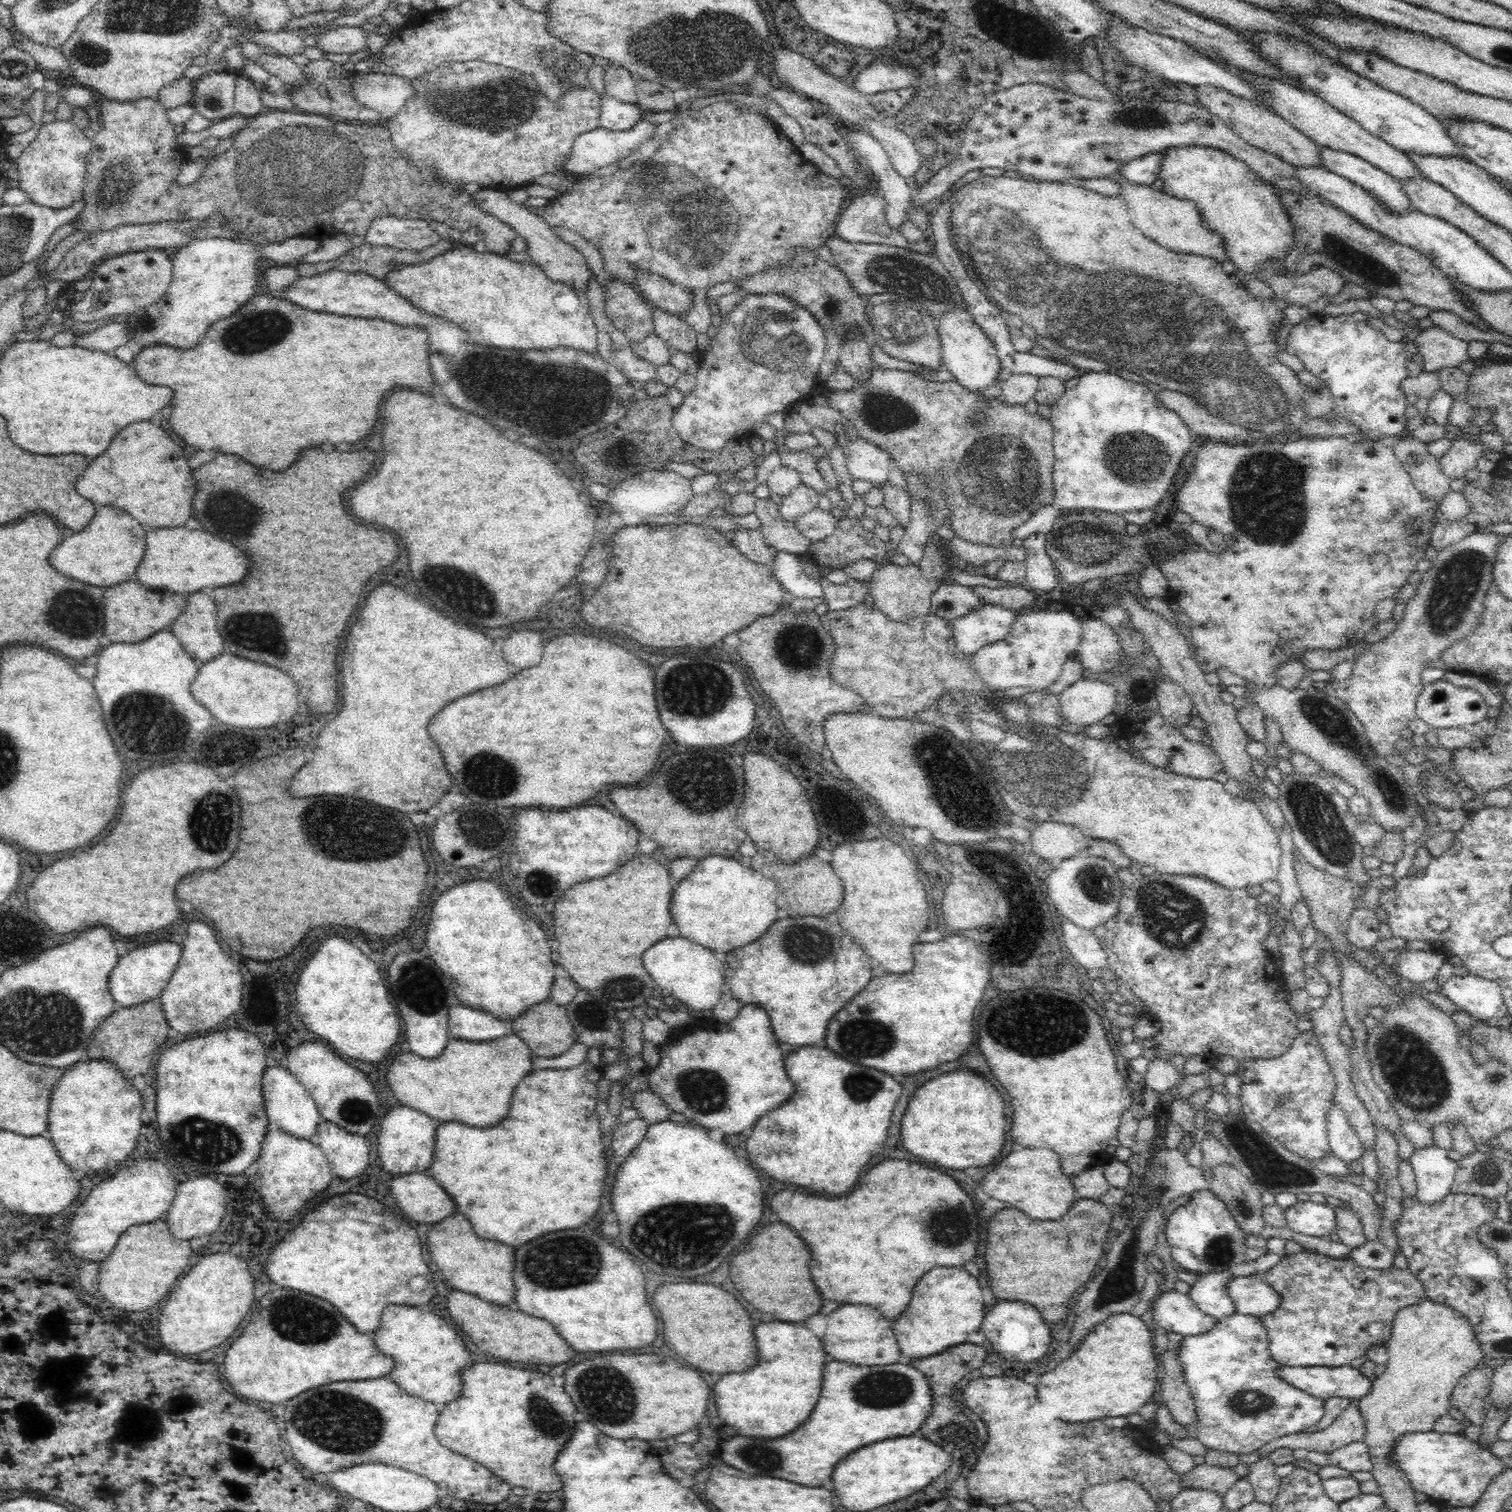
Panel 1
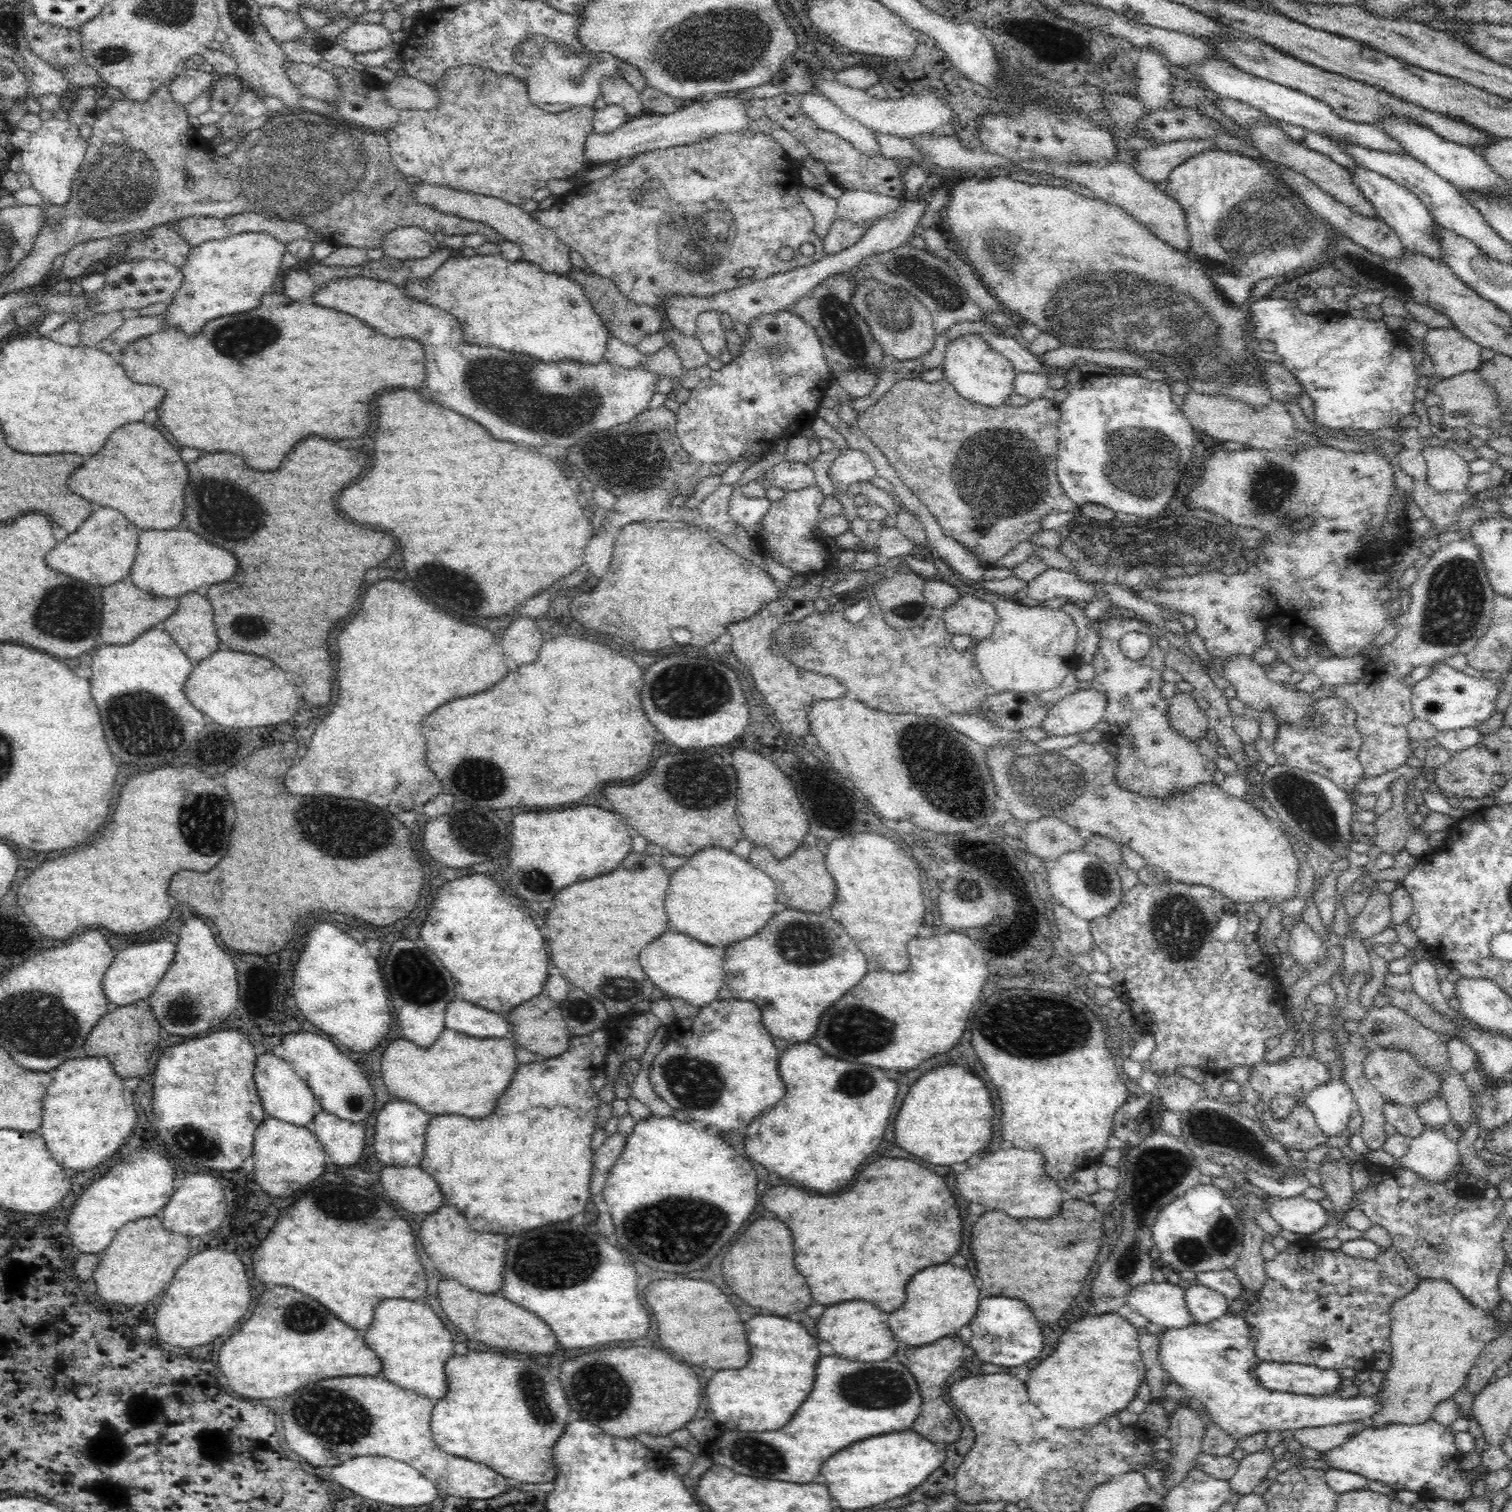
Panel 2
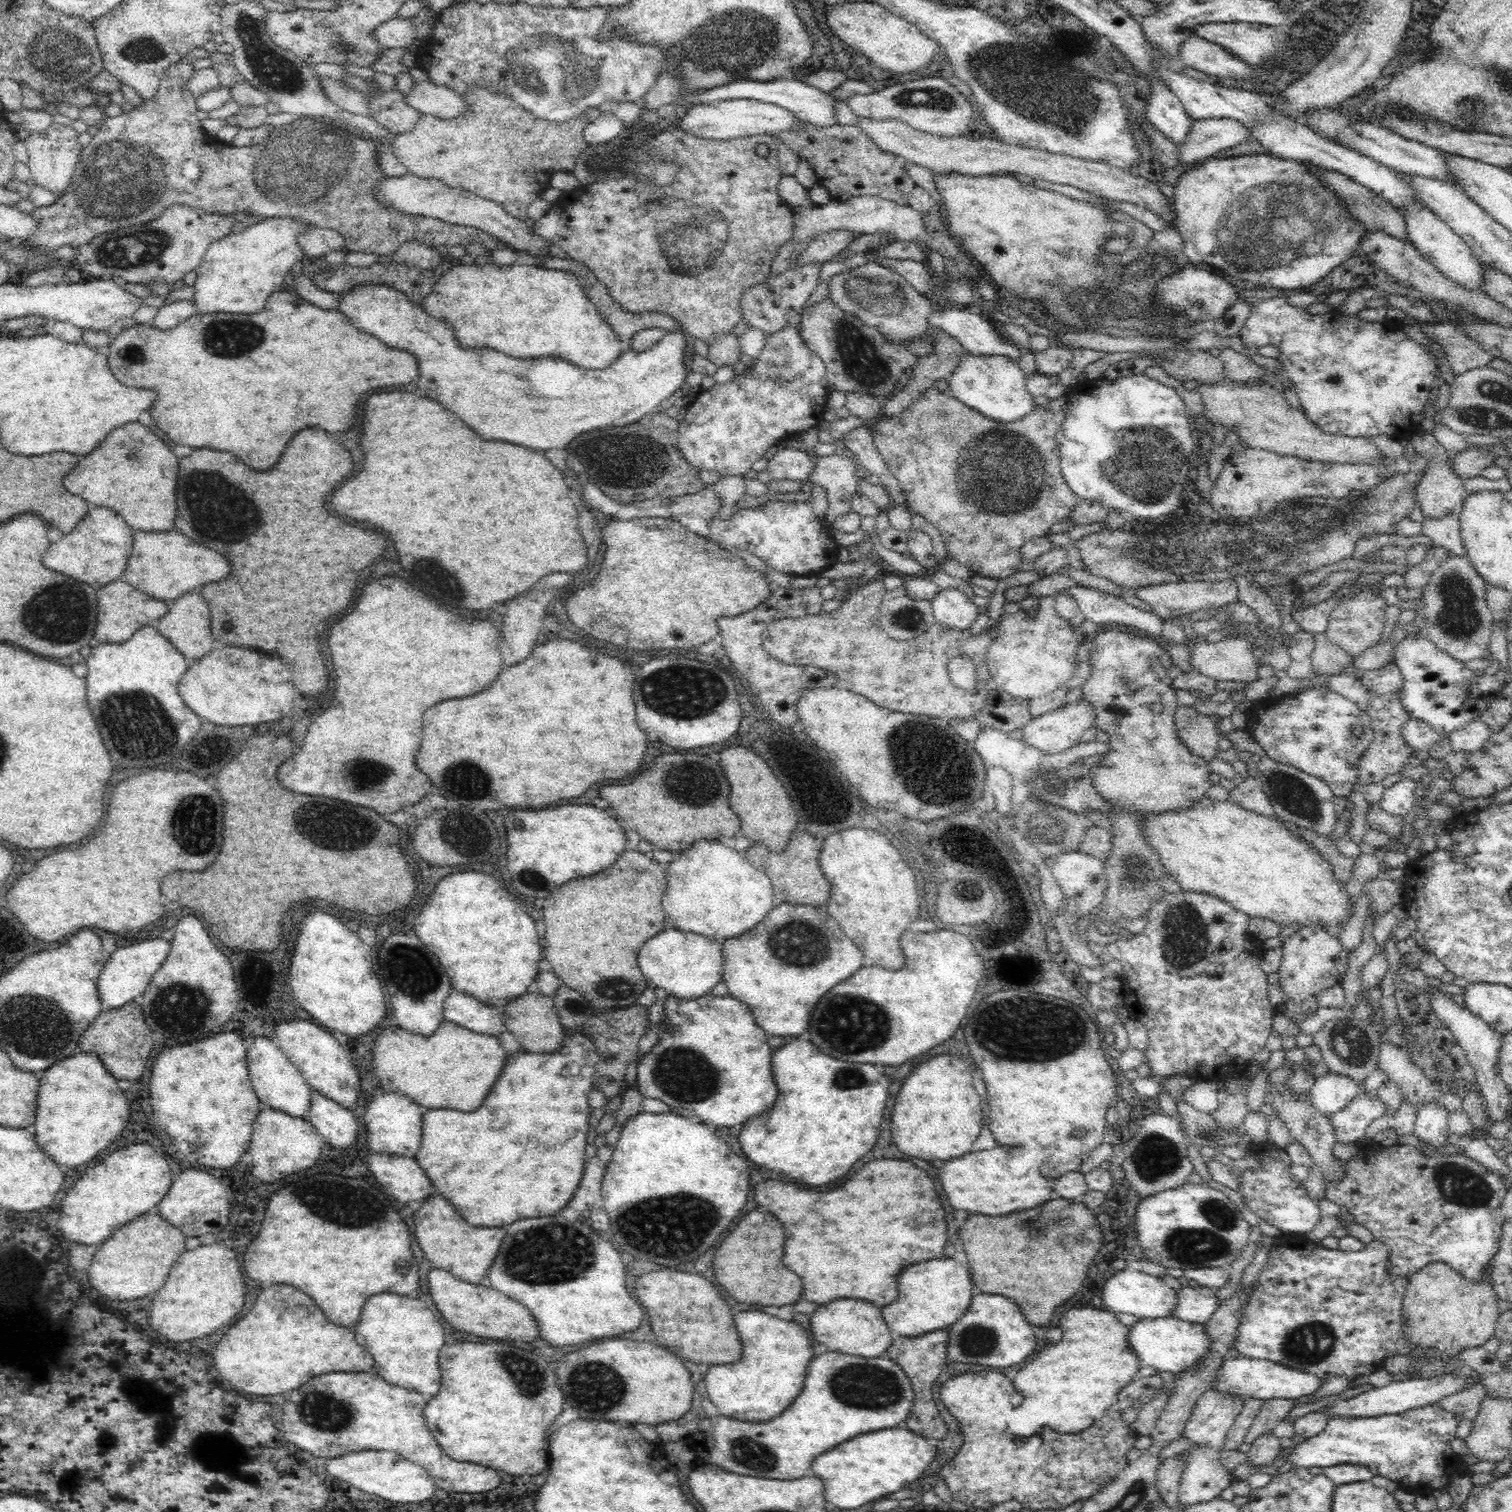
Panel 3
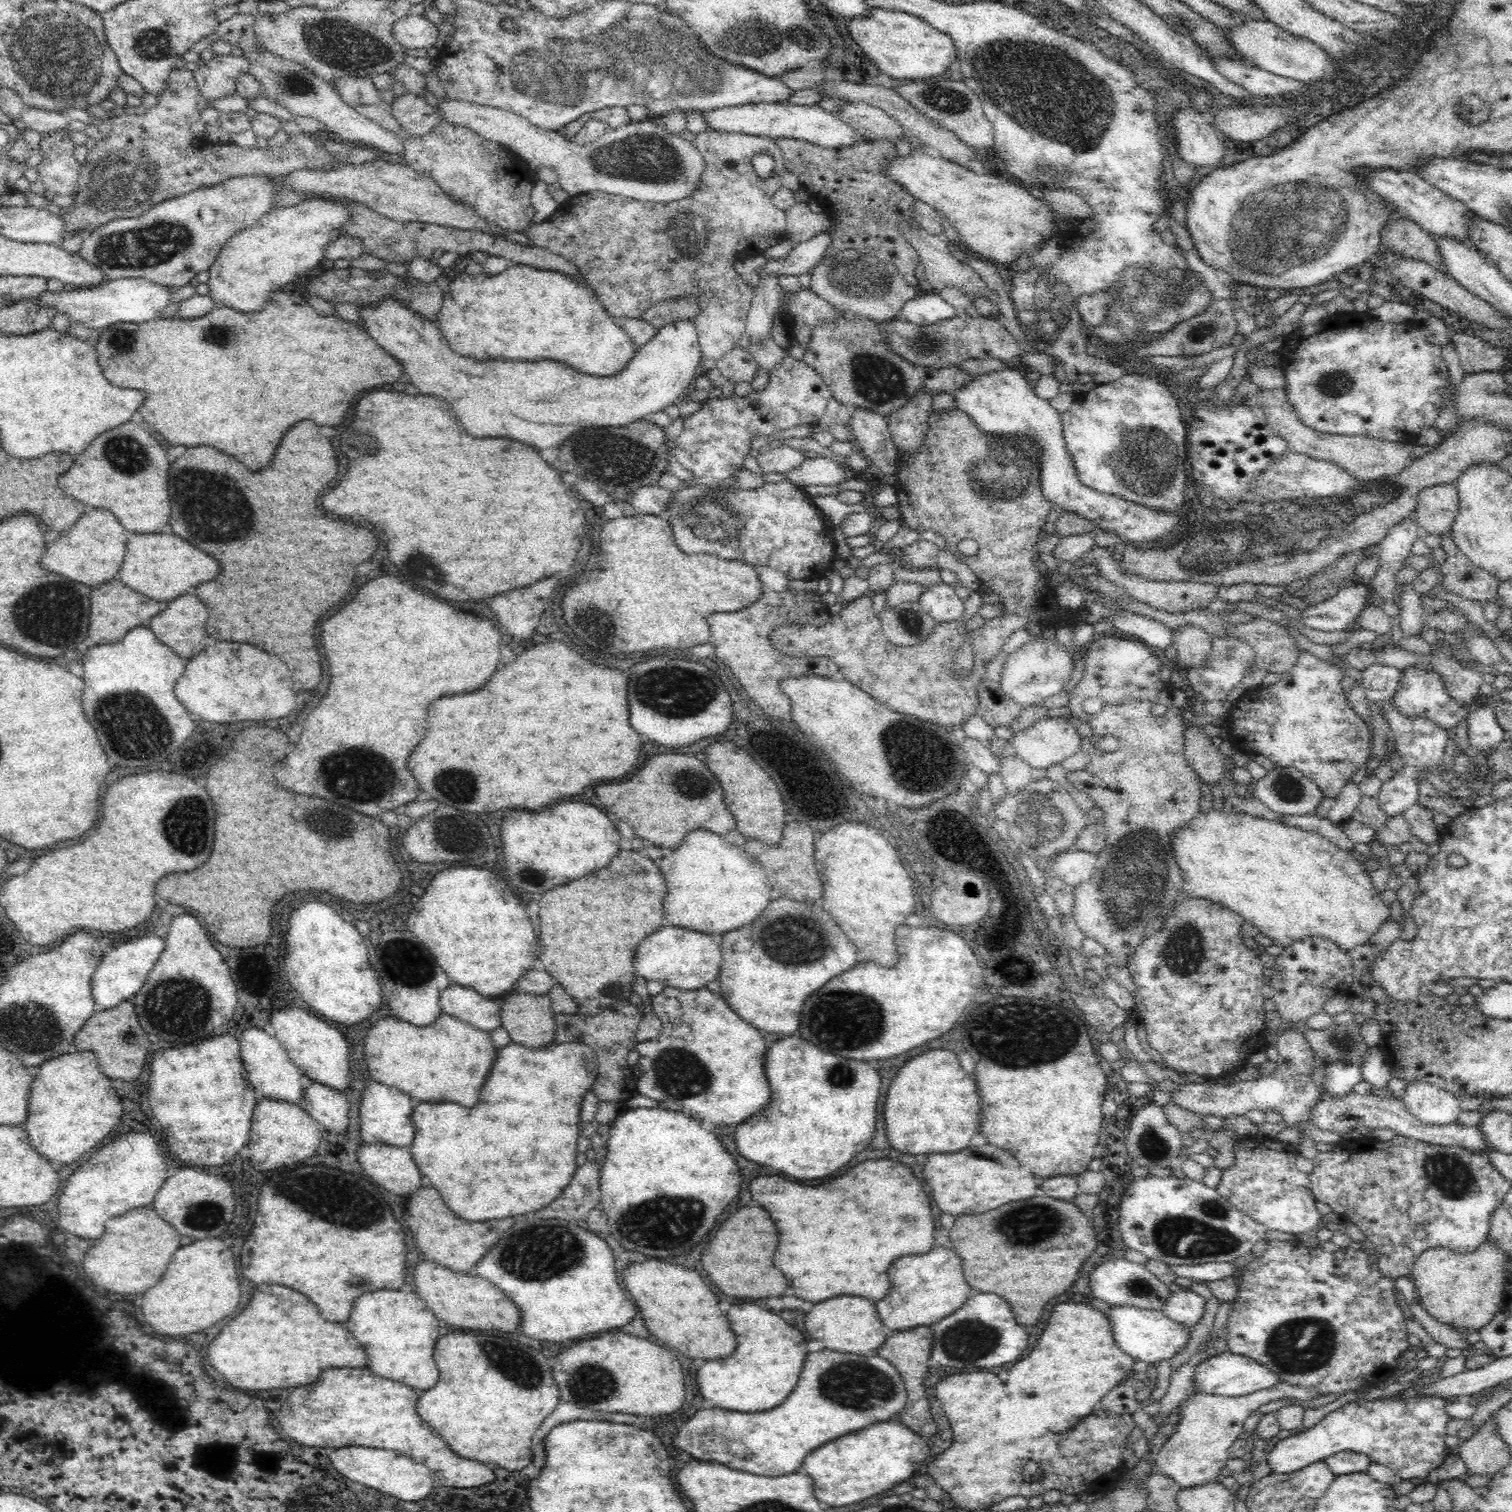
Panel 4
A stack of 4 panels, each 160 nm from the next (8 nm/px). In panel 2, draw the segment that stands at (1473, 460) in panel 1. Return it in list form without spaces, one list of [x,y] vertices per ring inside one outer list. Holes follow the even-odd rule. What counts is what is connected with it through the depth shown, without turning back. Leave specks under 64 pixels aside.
[[[1420,446],[1427,463],[1426,483],[1438,493],[1464,491],[1471,473],[1467,461],[1442,446]]]

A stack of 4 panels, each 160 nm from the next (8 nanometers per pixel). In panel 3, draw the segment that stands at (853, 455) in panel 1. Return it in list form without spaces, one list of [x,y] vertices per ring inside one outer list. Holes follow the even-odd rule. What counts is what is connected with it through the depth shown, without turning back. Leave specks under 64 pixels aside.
[[[834,454],[828,456],[820,456],[816,463],[813,464],[812,472],[808,476],[808,480],[823,488],[828,500],[828,508],[825,512],[823,522],[829,524],[829,528],[833,530],[833,522],[837,516],[846,514],[851,511],[852,497],[858,492],[856,489],[856,466],[843,454]]]

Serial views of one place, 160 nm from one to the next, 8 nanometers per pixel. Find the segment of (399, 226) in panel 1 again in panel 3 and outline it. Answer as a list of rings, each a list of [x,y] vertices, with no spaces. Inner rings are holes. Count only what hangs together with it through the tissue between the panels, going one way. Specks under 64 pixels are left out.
[[[416,239],[401,244],[400,248],[397,248],[396,252],[391,255],[394,263],[422,270],[432,270],[442,260],[442,256],[434,247],[428,247],[428,245],[416,242]]]

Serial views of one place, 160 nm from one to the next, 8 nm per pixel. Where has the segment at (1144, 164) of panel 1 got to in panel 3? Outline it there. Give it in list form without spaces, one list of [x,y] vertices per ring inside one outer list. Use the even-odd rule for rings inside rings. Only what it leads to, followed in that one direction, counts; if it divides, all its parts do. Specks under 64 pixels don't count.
[[[1194,119],[1186,140],[1179,146],[1180,162],[1197,163],[1252,138],[1249,128],[1236,119]]]

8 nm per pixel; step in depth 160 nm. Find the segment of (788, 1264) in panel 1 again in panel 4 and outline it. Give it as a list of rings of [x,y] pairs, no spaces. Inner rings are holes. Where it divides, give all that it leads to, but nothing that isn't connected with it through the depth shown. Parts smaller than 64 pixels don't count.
[[[744,1206],[738,1208],[734,1214],[728,1216],[728,1220],[716,1230],[716,1234],[710,1238],[708,1246],[702,1254],[702,1264],[710,1280],[728,1296],[736,1298],[768,1298],[768,1296],[782,1296],[788,1288],[786,1278],[774,1268],[772,1262],[726,1262],[734,1258],[746,1258],[746,1260],[770,1260],[776,1250],[776,1230],[772,1220],[768,1218],[768,1212],[760,1206]]]

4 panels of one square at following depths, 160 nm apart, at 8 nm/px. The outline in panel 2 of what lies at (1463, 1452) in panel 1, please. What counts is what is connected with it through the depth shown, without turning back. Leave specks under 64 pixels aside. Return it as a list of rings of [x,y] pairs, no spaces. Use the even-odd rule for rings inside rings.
[[[1433,1418],[1422,1422],[1422,1424],[1384,1424],[1375,1426],[1368,1422],[1366,1428],[1360,1428],[1354,1436],[1348,1436],[1344,1444],[1328,1450],[1328,1452],[1318,1452],[1319,1458],[1329,1464],[1330,1468],[1347,1470],[1365,1476],[1368,1480],[1377,1480],[1388,1484],[1395,1492],[1399,1490],[1412,1490],[1423,1499],[1443,1498],[1461,1503],[1464,1499],[1472,1496],[1470,1488],[1472,1480],[1478,1474],[1486,1474],[1484,1467],[1478,1466],[1471,1471],[1462,1471],[1456,1456],[1460,1451],[1454,1444],[1455,1433],[1448,1426],[1436,1422]]]

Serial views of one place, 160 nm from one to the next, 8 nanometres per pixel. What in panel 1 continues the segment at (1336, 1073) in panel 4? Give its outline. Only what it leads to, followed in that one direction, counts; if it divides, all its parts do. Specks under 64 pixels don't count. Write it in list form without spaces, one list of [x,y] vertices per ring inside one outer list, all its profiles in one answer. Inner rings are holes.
[[[1332,1098],[1332,1104],[1326,1108],[1326,1134],[1329,1148],[1340,1160],[1359,1160],[1362,1156],[1362,1142],[1352,1130],[1345,1112],[1337,1107]]]

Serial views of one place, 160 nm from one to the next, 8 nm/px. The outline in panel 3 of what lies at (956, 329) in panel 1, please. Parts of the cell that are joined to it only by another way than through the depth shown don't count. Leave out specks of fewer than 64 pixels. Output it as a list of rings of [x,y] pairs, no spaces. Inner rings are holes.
[[[966,354],[960,362],[960,368],[956,368],[948,376],[950,393],[962,404],[981,412],[988,420],[994,420],[999,424],[1012,424],[1022,420],[1028,414],[1040,407],[1034,402],[1034,396],[1027,389],[1027,375],[1019,368],[1016,361],[1012,361],[1003,355],[970,355]]]

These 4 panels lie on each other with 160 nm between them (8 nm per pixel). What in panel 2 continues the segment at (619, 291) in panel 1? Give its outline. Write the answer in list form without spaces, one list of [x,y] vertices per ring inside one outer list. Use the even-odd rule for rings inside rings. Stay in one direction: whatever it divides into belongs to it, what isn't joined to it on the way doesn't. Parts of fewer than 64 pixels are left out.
[[[572,266],[568,270],[568,279],[577,281],[582,286],[584,295],[588,298],[600,320],[607,326],[610,334],[616,335],[624,343],[637,347],[646,334],[660,331],[662,328],[662,312],[659,308],[647,305],[637,306],[626,299],[608,278],[603,278],[594,272],[584,272],[584,269]]]

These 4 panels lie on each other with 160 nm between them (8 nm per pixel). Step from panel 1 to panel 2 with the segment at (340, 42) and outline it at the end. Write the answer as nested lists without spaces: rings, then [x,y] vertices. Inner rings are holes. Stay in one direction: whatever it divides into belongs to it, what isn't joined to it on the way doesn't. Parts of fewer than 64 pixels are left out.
[[[356,23],[341,34],[343,47],[350,52],[363,53],[384,48],[394,43],[393,32],[380,23]]]

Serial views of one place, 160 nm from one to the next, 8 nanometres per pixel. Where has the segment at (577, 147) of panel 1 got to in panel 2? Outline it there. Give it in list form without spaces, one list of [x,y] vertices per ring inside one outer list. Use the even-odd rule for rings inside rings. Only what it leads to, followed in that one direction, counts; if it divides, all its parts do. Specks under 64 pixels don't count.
[[[716,94],[710,101],[702,98],[689,102],[675,112],[665,115],[643,113],[626,121],[616,130],[606,134],[590,133],[585,142],[585,160],[594,164],[606,164],[636,154],[662,150],[707,139],[715,134],[726,134],[752,128],[746,100],[738,97],[722,97]]]

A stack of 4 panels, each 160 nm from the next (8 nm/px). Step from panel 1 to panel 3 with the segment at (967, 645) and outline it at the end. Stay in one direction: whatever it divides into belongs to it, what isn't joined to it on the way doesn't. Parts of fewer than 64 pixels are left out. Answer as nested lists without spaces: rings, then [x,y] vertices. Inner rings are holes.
[[[957,588],[938,590],[930,600],[935,622],[946,628],[969,628],[983,611],[972,599]]]

